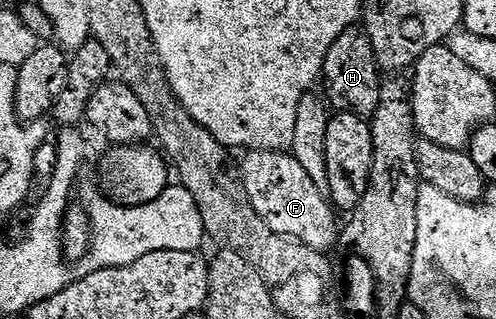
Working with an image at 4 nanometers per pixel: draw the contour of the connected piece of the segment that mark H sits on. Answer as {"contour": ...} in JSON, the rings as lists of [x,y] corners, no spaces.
{"contour":[[[352,29],[341,33],[341,37],[333,41],[323,62],[321,87],[327,90],[326,102],[331,107],[335,106],[336,112],[370,120],[375,114],[383,88],[379,75],[381,76],[381,68],[375,59],[373,45],[369,41],[367,32],[362,29]]]}

